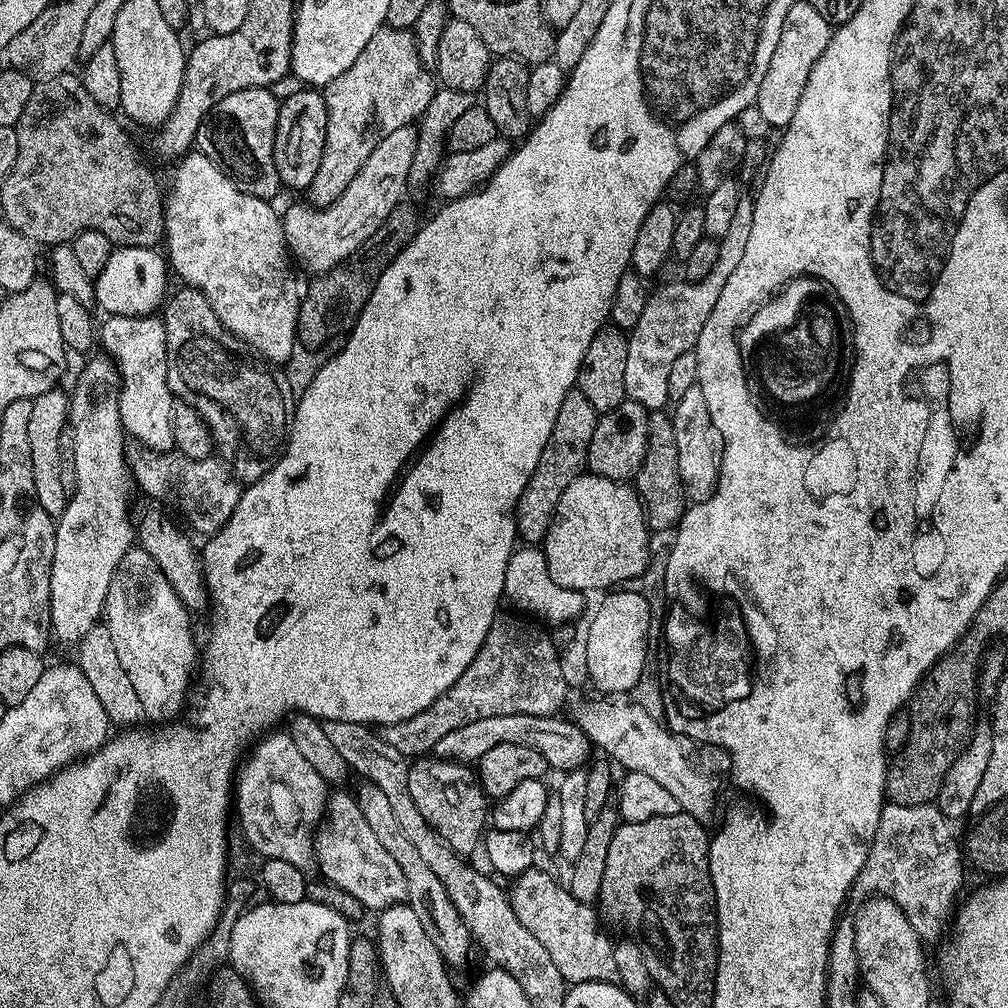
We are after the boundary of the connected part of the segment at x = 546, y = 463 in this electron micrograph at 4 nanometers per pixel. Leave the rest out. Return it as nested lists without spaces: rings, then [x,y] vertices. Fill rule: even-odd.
[[[573,390],[562,398],[562,410],[558,410],[546,450],[542,450],[542,458],[538,458],[538,466],[526,484],[526,490],[522,490],[522,498],[516,507],[516,535],[525,545],[536,546],[543,541],[556,518],[558,502],[566,486],[587,469],[590,438],[594,438],[597,419],[597,410],[590,406],[590,398],[586,398],[586,394]]]

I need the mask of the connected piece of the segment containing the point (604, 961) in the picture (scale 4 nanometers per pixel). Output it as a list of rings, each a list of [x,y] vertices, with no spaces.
[[[539,866],[526,869],[511,884],[510,899],[514,914],[518,914],[518,922],[522,922],[522,926],[526,926],[526,930],[530,930],[530,934],[534,934],[534,938],[546,946],[546,954],[550,954],[554,966],[558,966],[562,978],[569,985],[595,980],[610,984],[617,979],[614,940],[600,932],[600,924],[596,921],[597,909],[592,904],[578,902],[578,898],[571,896],[561,881],[559,884]]]

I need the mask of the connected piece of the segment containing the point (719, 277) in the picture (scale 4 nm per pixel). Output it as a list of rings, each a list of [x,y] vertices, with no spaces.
[[[741,195],[729,229],[719,237],[718,260],[706,278],[692,283],[679,280],[657,291],[654,290],[648,297],[638,324],[627,335],[625,395],[638,401],[650,412],[661,411],[667,407],[670,368],[679,355],[695,349],[698,336],[702,334],[723,287],[734,274],[735,267],[742,262],[753,225],[753,202],[754,198],[751,195]]]

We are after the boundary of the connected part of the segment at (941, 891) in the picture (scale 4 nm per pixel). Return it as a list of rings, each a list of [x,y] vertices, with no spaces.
[[[885,803],[870,854],[854,885],[857,893],[885,896],[894,901],[927,943],[943,934],[964,878],[964,852],[950,827],[947,817],[933,803],[918,806]]]

